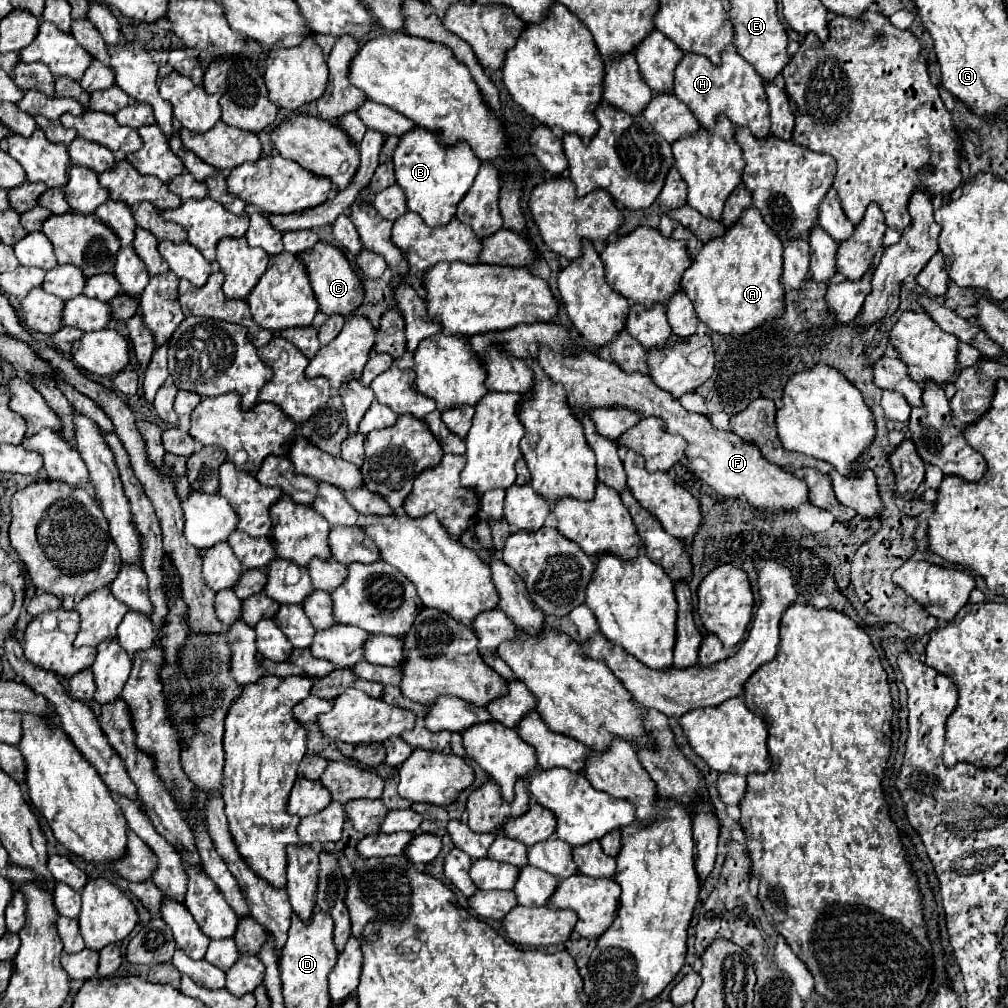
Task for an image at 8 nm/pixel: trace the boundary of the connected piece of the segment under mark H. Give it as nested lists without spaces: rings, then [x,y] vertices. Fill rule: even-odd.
[[[732,48],[722,52],[720,66],[714,66],[704,56],[684,54],[684,58],[676,68],[674,94],[692,110],[692,114],[698,118],[704,130],[714,130],[718,114],[726,112],[726,116],[732,120],[734,126],[750,128],[750,132],[756,138],[770,136],[770,110],[766,102],[766,92],[764,92],[764,80],[760,78],[760,74],[756,74],[754,66],[748,64]]]

